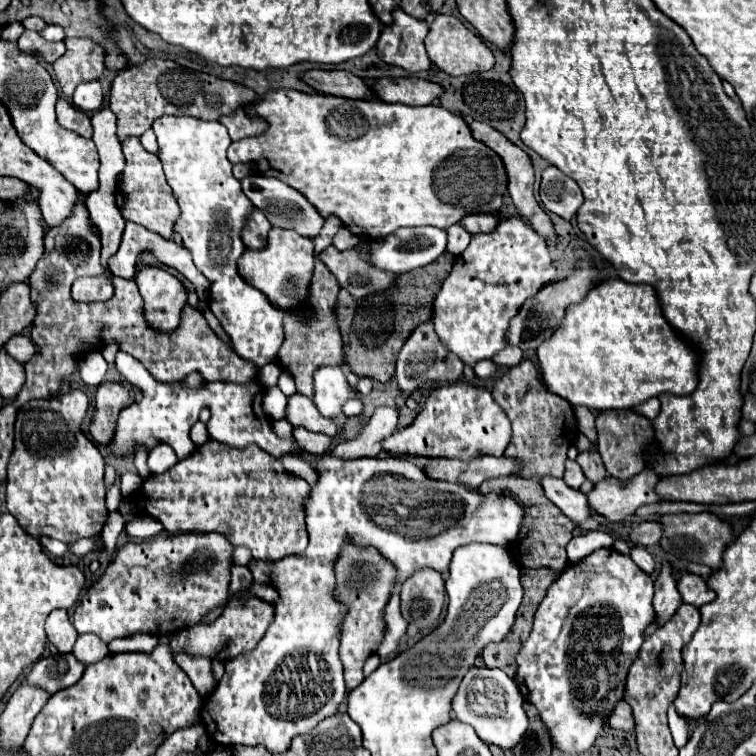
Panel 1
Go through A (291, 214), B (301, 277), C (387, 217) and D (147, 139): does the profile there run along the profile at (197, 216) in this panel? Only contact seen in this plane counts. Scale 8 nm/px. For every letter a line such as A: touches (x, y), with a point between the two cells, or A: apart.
A: touches (245, 194)
B: touches (254, 286)
C: touches (227, 155)
D: touches (156, 139)

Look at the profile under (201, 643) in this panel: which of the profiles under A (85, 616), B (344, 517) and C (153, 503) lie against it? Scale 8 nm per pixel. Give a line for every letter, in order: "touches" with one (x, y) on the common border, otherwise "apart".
A: touches (188, 627)
B: touches (267, 627)
C: apart

